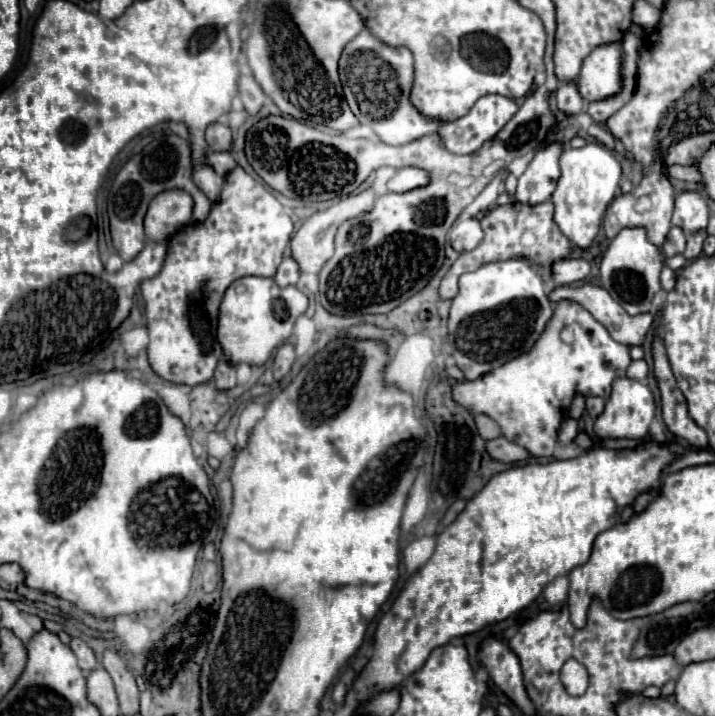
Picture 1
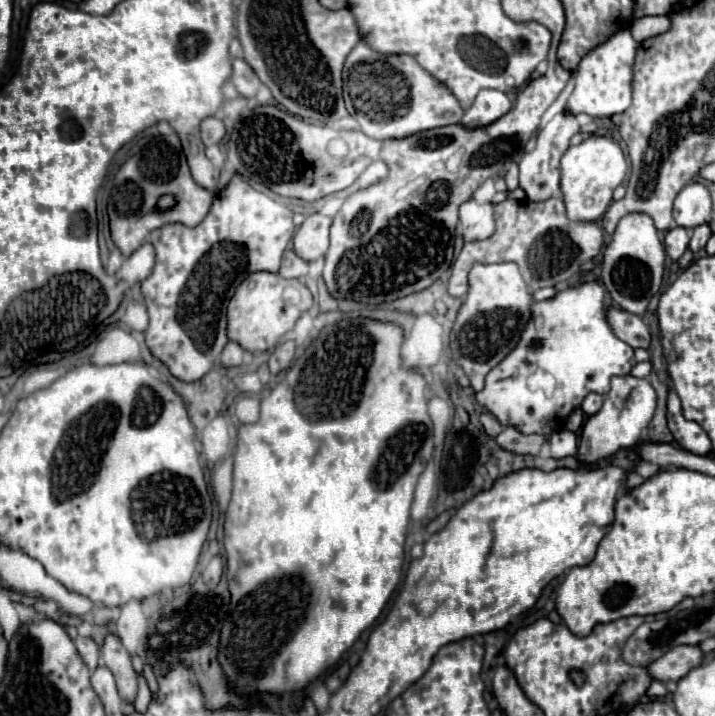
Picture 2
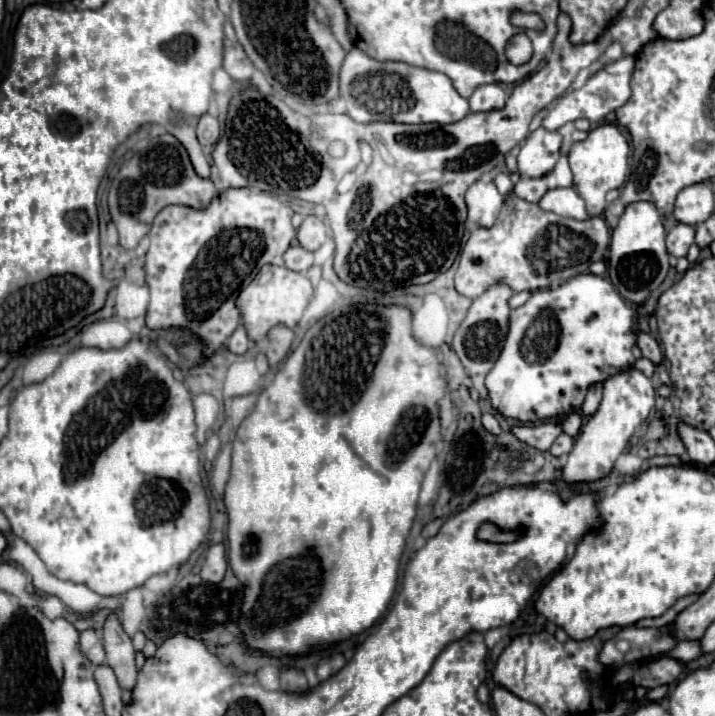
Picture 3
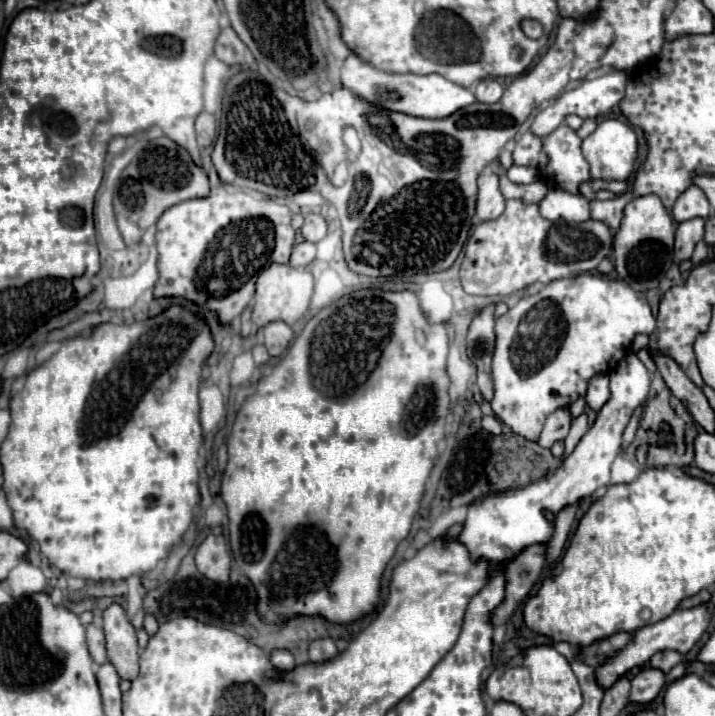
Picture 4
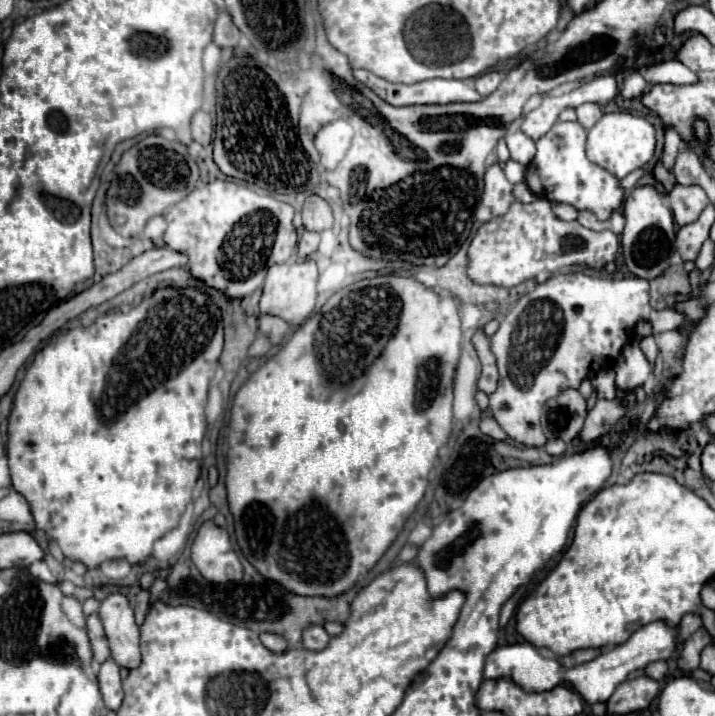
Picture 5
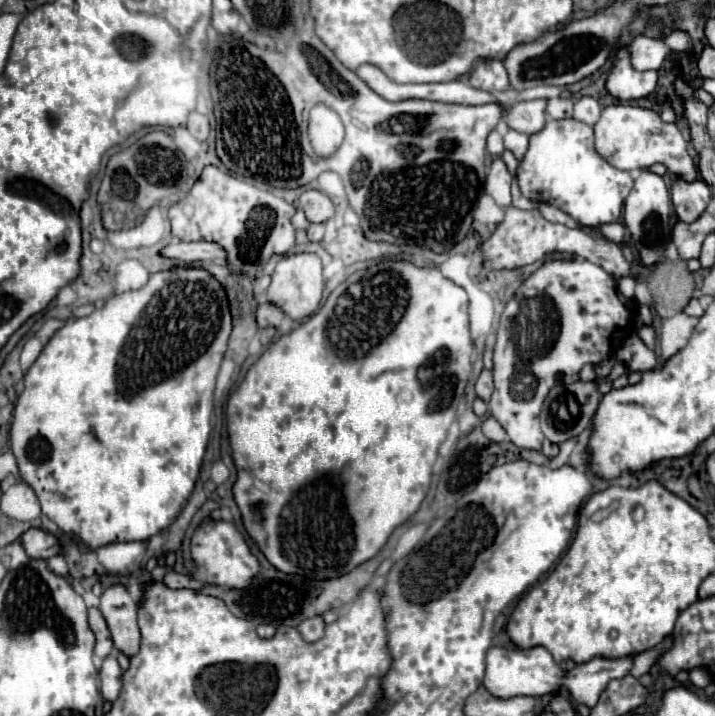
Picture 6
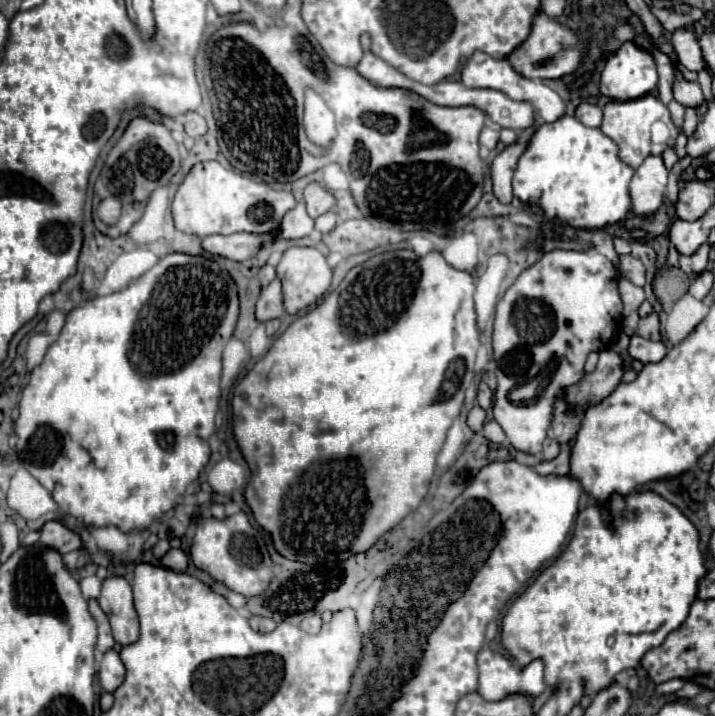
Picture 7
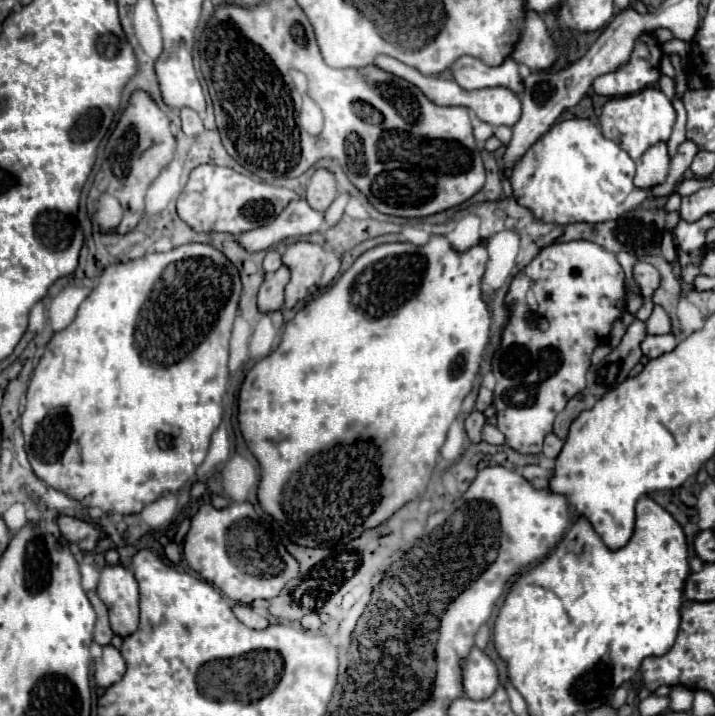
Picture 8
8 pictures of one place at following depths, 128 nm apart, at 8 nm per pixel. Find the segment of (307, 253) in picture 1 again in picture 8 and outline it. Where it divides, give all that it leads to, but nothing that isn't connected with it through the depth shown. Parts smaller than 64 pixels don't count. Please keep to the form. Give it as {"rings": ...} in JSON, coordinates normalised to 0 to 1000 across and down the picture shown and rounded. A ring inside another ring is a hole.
{"rings":[[[442,235],[431,254],[431,271],[428,271],[431,285],[439,293],[453,296],[470,274],[473,274],[473,260],[467,240],[462,240],[459,235]]]}

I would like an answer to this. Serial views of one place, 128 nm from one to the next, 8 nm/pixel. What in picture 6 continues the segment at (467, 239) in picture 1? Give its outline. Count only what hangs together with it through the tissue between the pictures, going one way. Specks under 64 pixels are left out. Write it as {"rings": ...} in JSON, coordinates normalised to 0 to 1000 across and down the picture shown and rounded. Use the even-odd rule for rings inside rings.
{"rings":[[[694,221],[680,249],[680,268],[694,279],[699,291],[713,288],[713,260],[716,260],[716,243],[710,240],[708,226],[702,221]]]}

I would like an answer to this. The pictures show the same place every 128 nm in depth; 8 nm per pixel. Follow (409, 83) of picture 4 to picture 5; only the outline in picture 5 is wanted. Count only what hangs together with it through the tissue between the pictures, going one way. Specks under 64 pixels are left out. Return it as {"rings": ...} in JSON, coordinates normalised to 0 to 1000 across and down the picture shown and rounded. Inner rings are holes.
{"rings":[[[495,98],[501,115],[512,117],[534,140],[548,148],[573,145],[627,145],[627,142],[669,142],[674,134],[652,112],[604,109],[582,117],[548,117],[523,106],[515,98]]]}

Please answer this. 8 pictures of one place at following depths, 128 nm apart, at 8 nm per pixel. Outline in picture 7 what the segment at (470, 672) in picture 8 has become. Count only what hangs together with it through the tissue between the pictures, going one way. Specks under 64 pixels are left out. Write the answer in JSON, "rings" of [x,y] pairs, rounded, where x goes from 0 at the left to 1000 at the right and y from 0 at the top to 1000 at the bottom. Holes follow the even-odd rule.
{"rings":[[[674,905],[669,911],[669,964],[677,978],[702,978],[710,969],[744,969],[755,972],[761,966],[761,930],[758,922],[741,925],[736,933],[722,933],[710,919],[685,905]]]}

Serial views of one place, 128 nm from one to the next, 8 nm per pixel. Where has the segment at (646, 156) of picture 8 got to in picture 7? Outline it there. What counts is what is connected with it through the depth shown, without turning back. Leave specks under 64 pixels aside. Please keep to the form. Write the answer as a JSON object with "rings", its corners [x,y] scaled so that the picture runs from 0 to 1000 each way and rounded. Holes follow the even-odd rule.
{"rings":[[[906,218],[887,240],[881,254],[881,277],[884,293],[895,302],[915,299],[926,282],[934,254],[934,237],[929,232],[926,218]]]}

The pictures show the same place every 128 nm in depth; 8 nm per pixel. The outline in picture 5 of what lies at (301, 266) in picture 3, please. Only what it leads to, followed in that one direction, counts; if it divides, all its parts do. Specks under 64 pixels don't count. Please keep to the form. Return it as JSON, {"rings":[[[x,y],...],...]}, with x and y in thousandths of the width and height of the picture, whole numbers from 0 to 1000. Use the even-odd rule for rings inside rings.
{"rings":[[[428,321],[425,327],[422,327],[422,332],[420,332],[420,341],[417,341],[417,346],[420,346],[420,360],[428,360],[428,358],[434,358],[436,352],[442,352],[442,346],[445,346],[445,338],[448,338],[448,324],[434,324],[434,321]]]}

